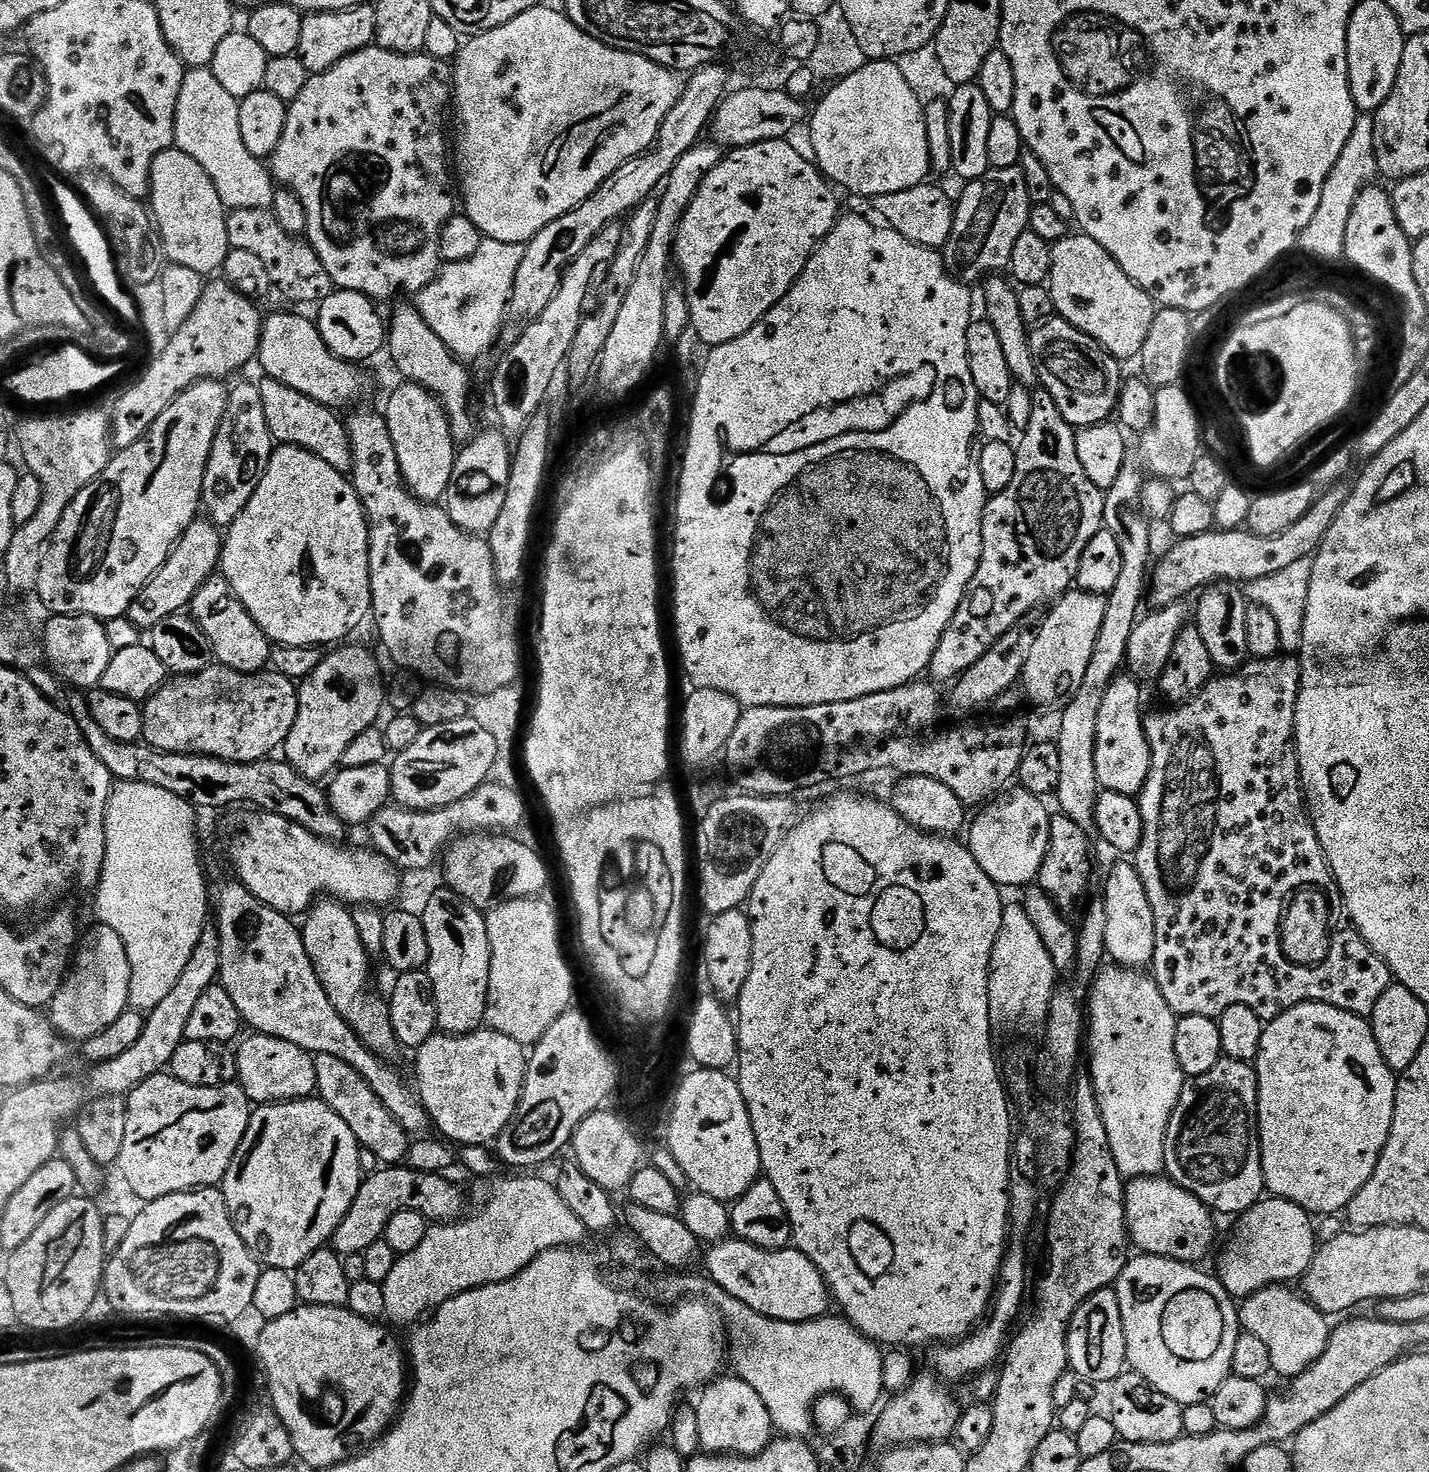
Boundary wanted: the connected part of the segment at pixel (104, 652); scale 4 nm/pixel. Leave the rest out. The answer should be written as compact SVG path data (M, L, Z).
M53 615L52 621L42 630L42 643L44 649L44 659L47 667L52 667L62 679L68 684L73 684L76 690L92 690L97 687L106 674L106 666L110 666L112 657L112 647L106 639L105 621L96 620L92 616L58 616Z

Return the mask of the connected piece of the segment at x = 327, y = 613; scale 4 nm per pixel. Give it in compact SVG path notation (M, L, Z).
M282 444L273 447L272 457L266 466L266 474L262 474L262 482L258 482L258 490L254 490L254 498L250 498L250 502L246 502L246 510L242 510L242 514L238 514L238 518L234 518L234 522L229 524L226 529L226 535L222 540L219 571L228 579L232 587L232 592L242 602L244 609L252 615L252 620L258 622L258 626L268 635L269 640L271 640L273 644L285 644L286 646L336 646L341 642L347 641L344 639L346 639L364 619L369 619L372 610L372 587L370 586L370 570L368 569L368 516L364 513L364 507L358 498L356 487L352 485L351 479L349 479L345 473L334 470L334 466L330 466L330 462L322 462L322 458L318 458L298 446Z

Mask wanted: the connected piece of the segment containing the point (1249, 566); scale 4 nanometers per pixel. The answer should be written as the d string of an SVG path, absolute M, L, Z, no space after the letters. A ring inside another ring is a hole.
M1347 483L1336 484L1325 496L1324 493L1317 495L1304 517L1294 522L1294 526L1282 530L1280 536L1255 536L1247 530L1213 530L1185 540L1177 539L1176 545L1160 561L1157 559L1151 569L1151 607L1165 608L1187 601L1191 592L1199 593L1217 581L1251 582L1278 574L1278 570L1286 570L1286 566L1291 566L1293 562L1309 559L1320 549L1320 543L1326 538L1326 530L1334 526L1334 518L1338 518L1338 510L1346 502L1349 491Z

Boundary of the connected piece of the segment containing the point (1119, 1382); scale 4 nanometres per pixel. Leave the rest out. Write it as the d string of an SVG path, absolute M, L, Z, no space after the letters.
M1125 1371L1111 1385L1112 1412L1110 1418L1116 1427L1116 1435L1121 1441L1130 1444L1165 1444L1174 1442L1179 1436L1184 1435L1182 1414L1184 1405L1174 1402L1174 1398L1166 1398L1146 1378L1137 1372Z

